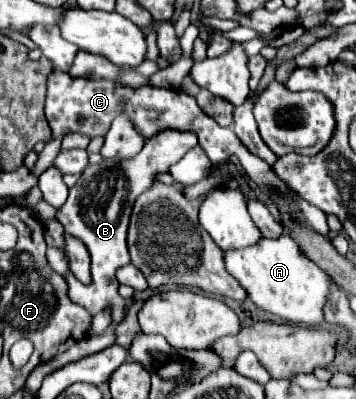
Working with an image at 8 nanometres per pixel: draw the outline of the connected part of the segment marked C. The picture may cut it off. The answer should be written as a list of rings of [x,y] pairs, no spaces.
[[[51,71],[51,75],[47,77],[47,99],[45,99],[45,115],[47,115],[47,121],[53,129],[53,139],[45,145],[45,149],[39,153],[39,159],[35,163],[35,167],[31,169],[31,175],[39,177],[49,165],[53,165],[55,161],[55,155],[59,153],[59,145],[61,145],[61,139],[63,135],[71,133],[71,131],[79,131],[87,137],[105,137],[105,133],[109,131],[111,127],[111,121],[121,115],[121,113],[127,113],[129,121],[133,123],[133,129],[143,135],[143,137],[153,137],[155,133],[159,131],[165,131],[165,129],[177,129],[177,131],[195,131],[197,137],[199,137],[199,145],[203,147],[203,151],[207,153],[207,157],[211,159],[213,165],[229,159],[231,155],[237,155],[245,173],[259,185],[259,187],[265,187],[269,189],[271,193],[277,193],[277,195],[283,195],[287,199],[293,199],[297,201],[299,205],[299,211],[301,215],[307,219],[307,223],[321,235],[327,237],[329,233],[329,227],[327,227],[327,215],[323,211],[319,211],[319,207],[307,203],[305,199],[299,199],[283,181],[275,179],[275,173],[271,171],[271,167],[251,155],[243,143],[237,139],[237,135],[233,133],[231,127],[221,127],[217,125],[209,115],[205,115],[197,101],[187,95],[185,91],[179,91],[179,89],[161,89],[161,87],[139,87],[139,89],[131,89],[131,87],[123,87],[123,85],[117,85],[113,81],[107,81],[107,79],[87,79],[87,77],[73,77],[69,73],[61,73],[61,71]]]

